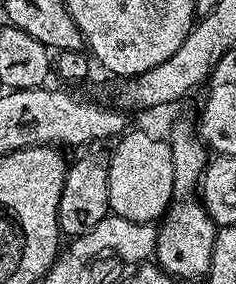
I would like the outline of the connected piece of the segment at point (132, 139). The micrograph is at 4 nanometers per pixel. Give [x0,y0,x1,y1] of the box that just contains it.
[107,131,175,223]

